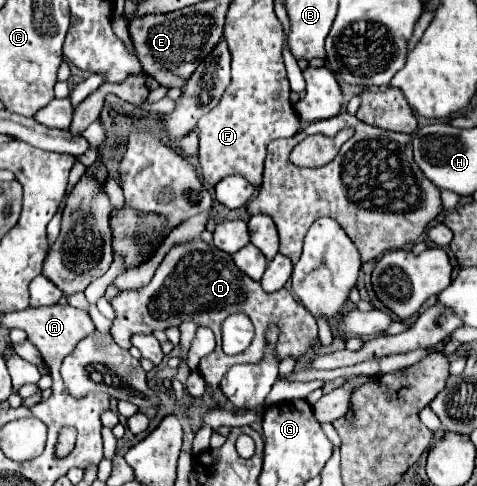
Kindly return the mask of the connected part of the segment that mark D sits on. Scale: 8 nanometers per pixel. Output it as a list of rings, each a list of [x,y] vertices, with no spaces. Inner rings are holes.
[[[202,239],[176,245],[170,249],[170,253],[164,257],[160,267],[156,269],[152,281],[146,287],[140,287],[136,291],[122,291],[112,299],[112,307],[116,311],[116,317],[112,321],[110,335],[112,339],[122,347],[130,347],[130,337],[136,333],[152,333],[156,330],[165,330],[176,323],[176,319],[186,319],[182,315],[190,315],[188,319],[206,325],[216,335],[216,349],[200,359],[198,371],[202,373],[206,385],[210,387],[210,397],[214,405],[224,407],[228,397],[220,391],[220,379],[228,373],[228,367],[238,363],[258,363],[264,359],[266,351],[266,331],[276,325],[278,327],[278,341],[276,341],[276,355],[282,361],[284,357],[300,359],[304,357],[316,343],[318,343],[318,325],[316,319],[286,291],[280,289],[276,293],[262,291],[260,283],[244,275],[232,261],[232,257],[214,245],[204,243]],[[230,313],[244,313],[250,317],[256,335],[244,353],[238,355],[226,355],[222,351],[222,339],[220,329],[224,319]]]

